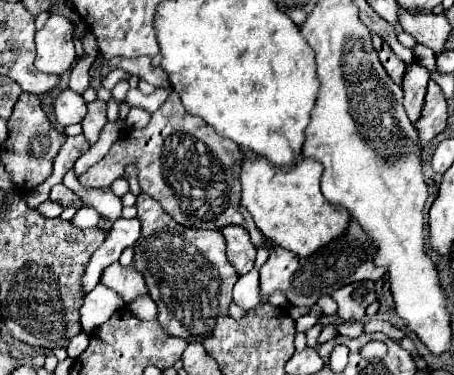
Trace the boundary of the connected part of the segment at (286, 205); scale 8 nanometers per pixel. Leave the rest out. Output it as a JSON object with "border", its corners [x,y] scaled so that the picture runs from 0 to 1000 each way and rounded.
{"border":[[[584,419],[562,429],[535,424],[531,440],[531,547],[557,573],[570,616],[588,637],[659,685],[681,685],[725,653],[725,643],[756,632],[773,589],[773,573],[756,552],[716,536],[703,504],[707,461],[711,440],[694,424],[672,424],[645,451],[601,451]]]}

